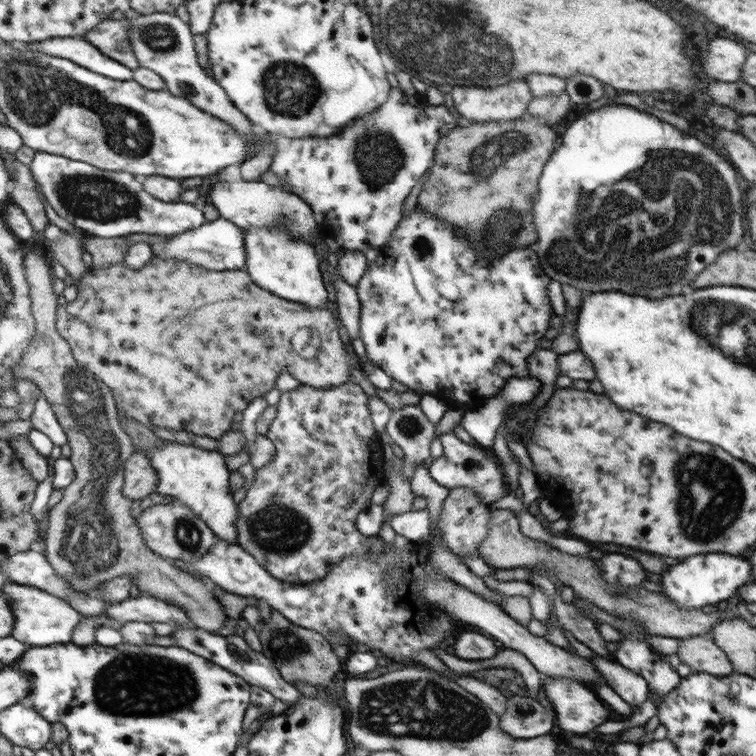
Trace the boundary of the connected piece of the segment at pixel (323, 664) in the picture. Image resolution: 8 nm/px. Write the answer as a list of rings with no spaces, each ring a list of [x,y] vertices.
[[[272,609],[269,618],[263,621],[259,640],[264,656],[275,662],[286,682],[307,682],[313,687],[328,688],[328,684],[340,669],[340,661],[332,652],[332,644],[322,633],[292,624],[292,621],[278,610]]]

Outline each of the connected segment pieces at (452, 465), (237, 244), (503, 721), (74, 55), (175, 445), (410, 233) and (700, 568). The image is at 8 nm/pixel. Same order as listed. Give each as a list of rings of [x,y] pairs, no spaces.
[[[444,433],[438,437],[438,451],[429,468],[432,480],[436,480],[444,488],[470,488],[486,504],[498,504],[502,499],[502,494],[506,496],[506,486],[504,486],[504,474],[502,466],[496,462],[496,458],[480,448],[462,442],[454,434]]]
[[[220,217],[214,221],[206,221],[199,228],[192,228],[190,232],[176,234],[163,245],[155,245],[155,258],[162,256],[166,261],[188,262],[192,266],[204,268],[204,271],[245,270],[247,256],[244,234],[238,225]]]
[[[512,696],[507,700],[508,706],[499,716],[499,726],[502,732],[516,739],[530,738],[546,734],[552,728],[552,716],[532,698]]]
[[[56,37],[42,42],[29,44],[34,52],[44,52],[58,58],[70,58],[80,66],[109,76],[114,80],[132,80],[135,70],[106,56],[98,46],[83,37]]]
[[[166,440],[160,447],[148,449],[145,453],[160,472],[160,494],[184,501],[192,507],[194,515],[198,515],[210,527],[217,538],[238,544],[236,519],[239,518],[239,505],[234,502],[233,494],[229,492],[231,472],[228,471],[226,456],[218,450],[209,451],[196,445]]]
[[[416,204],[417,208],[408,219],[400,223],[400,228],[396,230],[389,239],[385,248],[378,249],[378,257],[368,268],[366,274],[355,287],[359,294],[360,303],[360,340],[366,347],[366,357],[378,368],[381,368],[392,379],[406,385],[410,390],[420,394],[430,394],[443,401],[447,401],[450,406],[460,408],[463,412],[475,410],[483,402],[492,400],[500,393],[504,383],[512,377],[534,377],[528,372],[528,360],[535,355],[535,351],[540,349],[536,343],[544,338],[550,314],[554,310],[550,308],[548,302],[548,276],[543,272],[543,267],[539,262],[539,256],[535,254],[533,247],[520,248],[510,252],[510,256],[500,256],[498,260],[478,260],[476,253],[466,240],[458,238],[457,227],[452,227],[443,221],[438,221],[431,214],[424,213]]]
[[[699,554],[691,556],[690,560],[679,560],[661,576],[662,594],[668,596],[678,608],[702,609],[706,604],[712,606],[720,600],[732,598],[732,594],[738,594],[738,587],[752,582],[752,564],[750,558],[738,558],[732,554]]]

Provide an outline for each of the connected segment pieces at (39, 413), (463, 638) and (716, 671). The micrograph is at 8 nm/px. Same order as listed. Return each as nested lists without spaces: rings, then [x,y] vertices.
[[[45,394],[40,395],[38,401],[36,401],[36,410],[33,414],[32,423],[35,428],[48,434],[56,445],[63,447],[70,443],[66,428],[59,421],[54,405],[50,403],[50,399]]]
[[[469,629],[457,637],[453,650],[462,660],[483,661],[496,656],[503,648],[496,646],[496,641],[483,631]]]
[[[712,632],[679,639],[677,654],[696,673],[720,677],[734,672],[726,653],[714,642]]]

